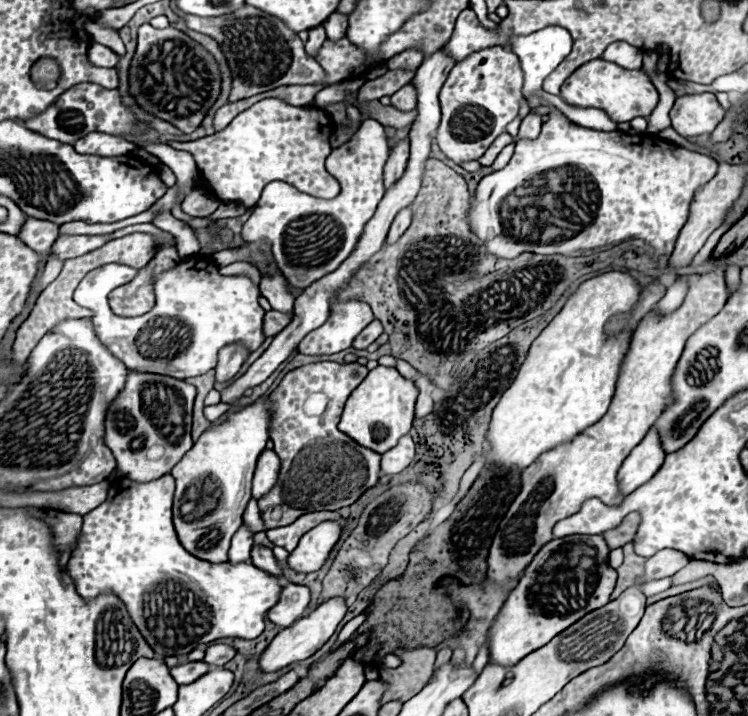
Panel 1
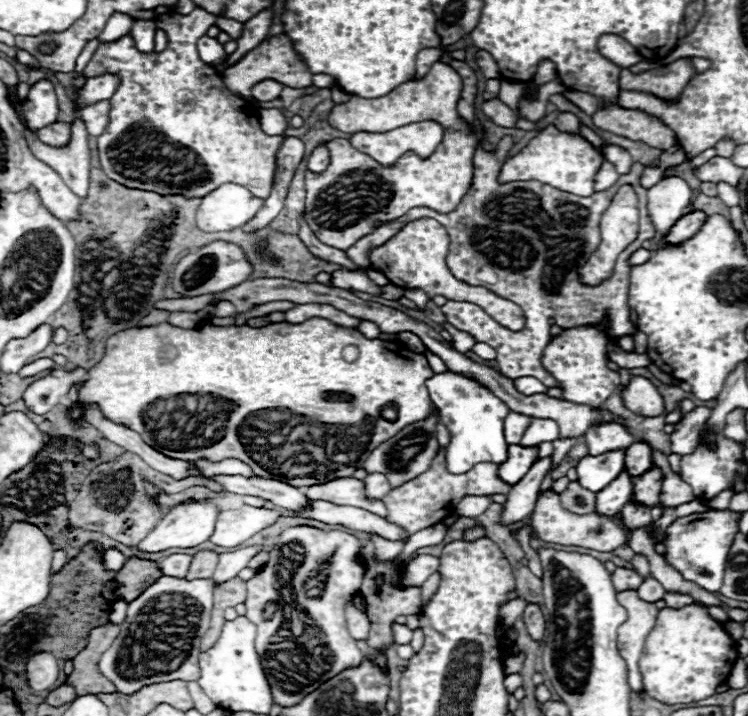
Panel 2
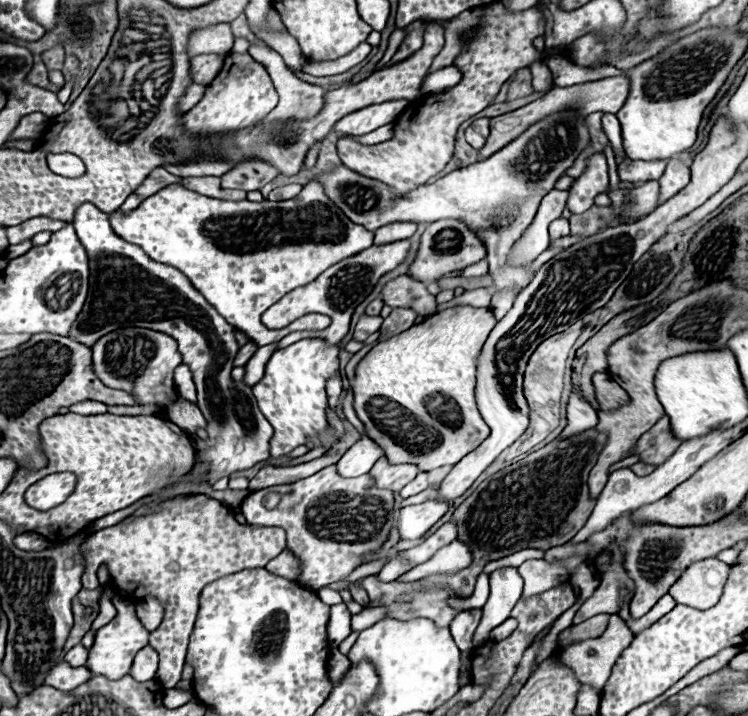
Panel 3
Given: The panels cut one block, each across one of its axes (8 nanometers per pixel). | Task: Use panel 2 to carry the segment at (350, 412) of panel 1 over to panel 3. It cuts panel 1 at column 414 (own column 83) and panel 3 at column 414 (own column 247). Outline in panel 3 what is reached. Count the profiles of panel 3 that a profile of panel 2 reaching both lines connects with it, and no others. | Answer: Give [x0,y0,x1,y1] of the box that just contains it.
[354,308,496,472]

